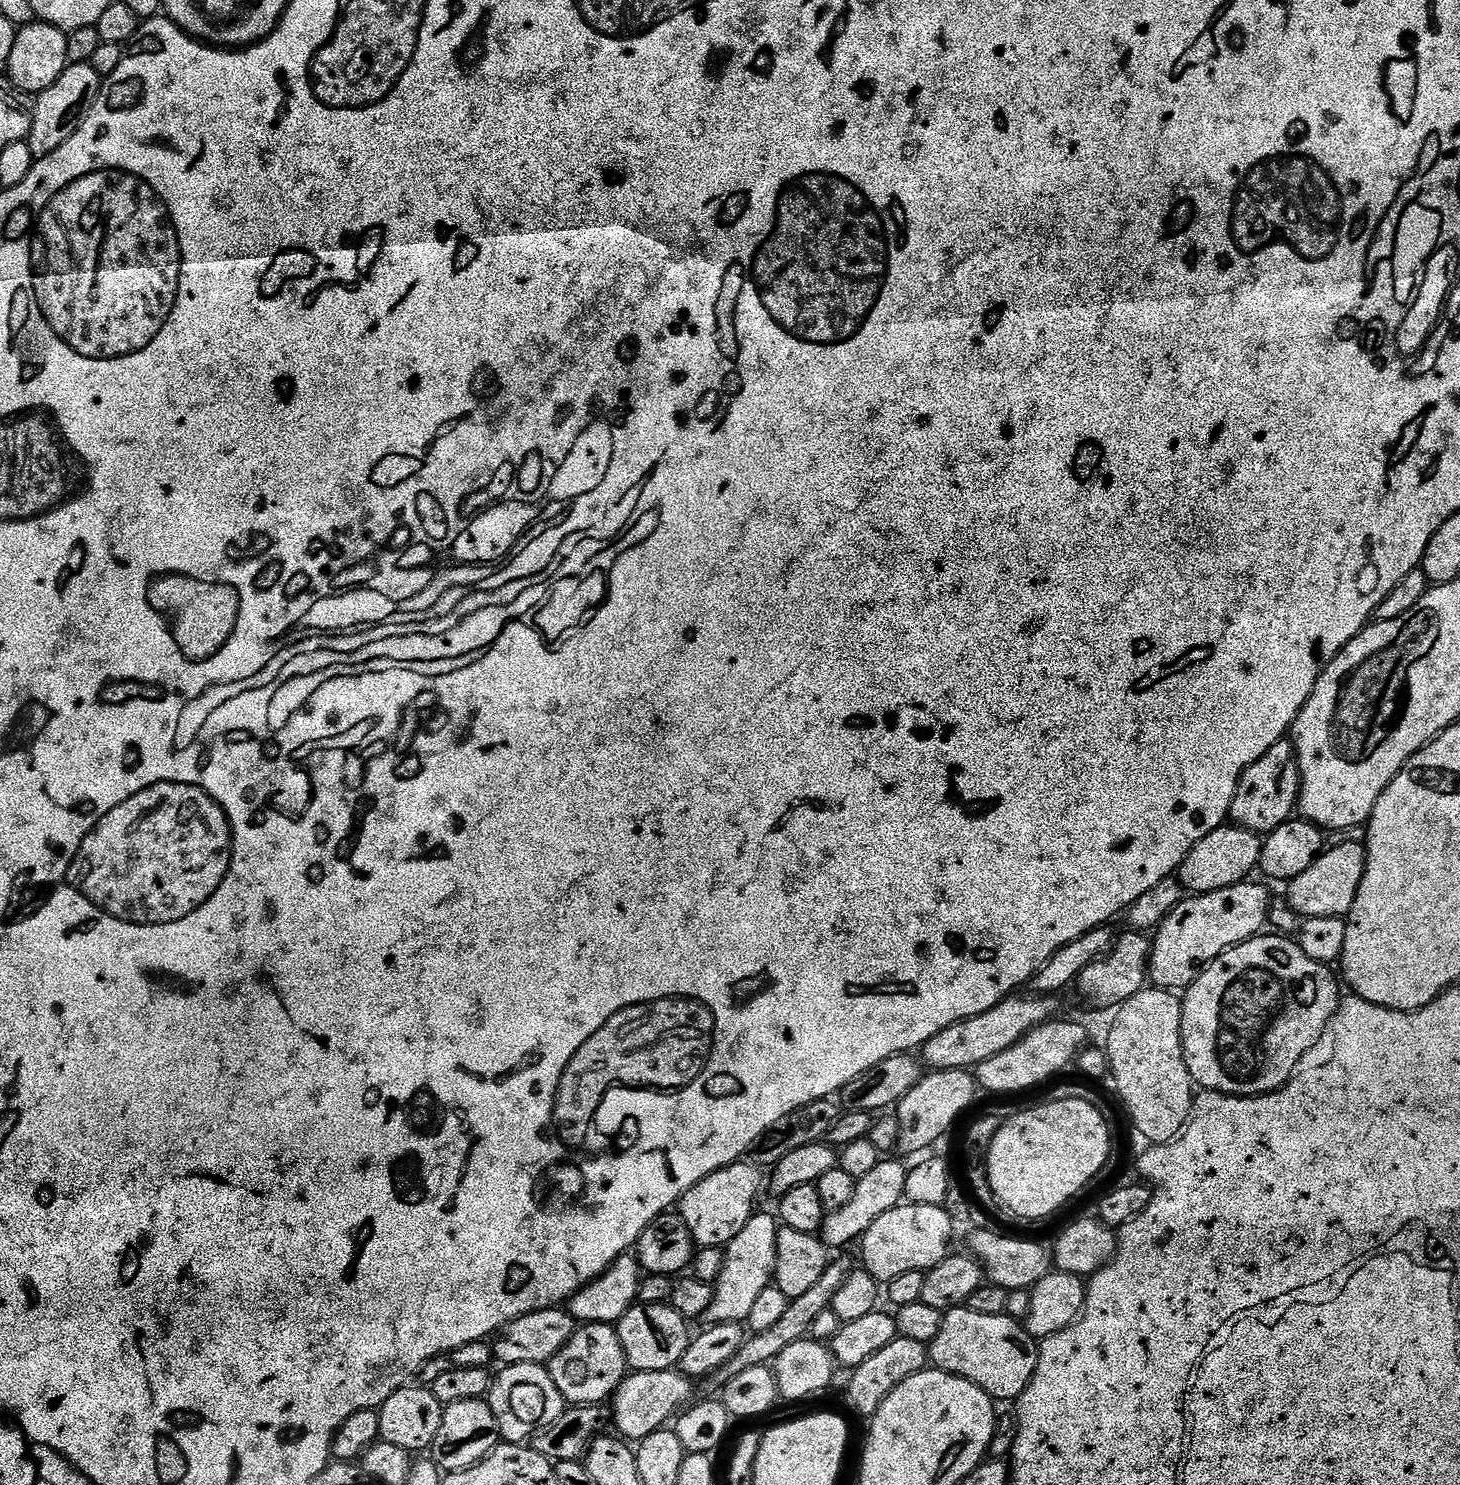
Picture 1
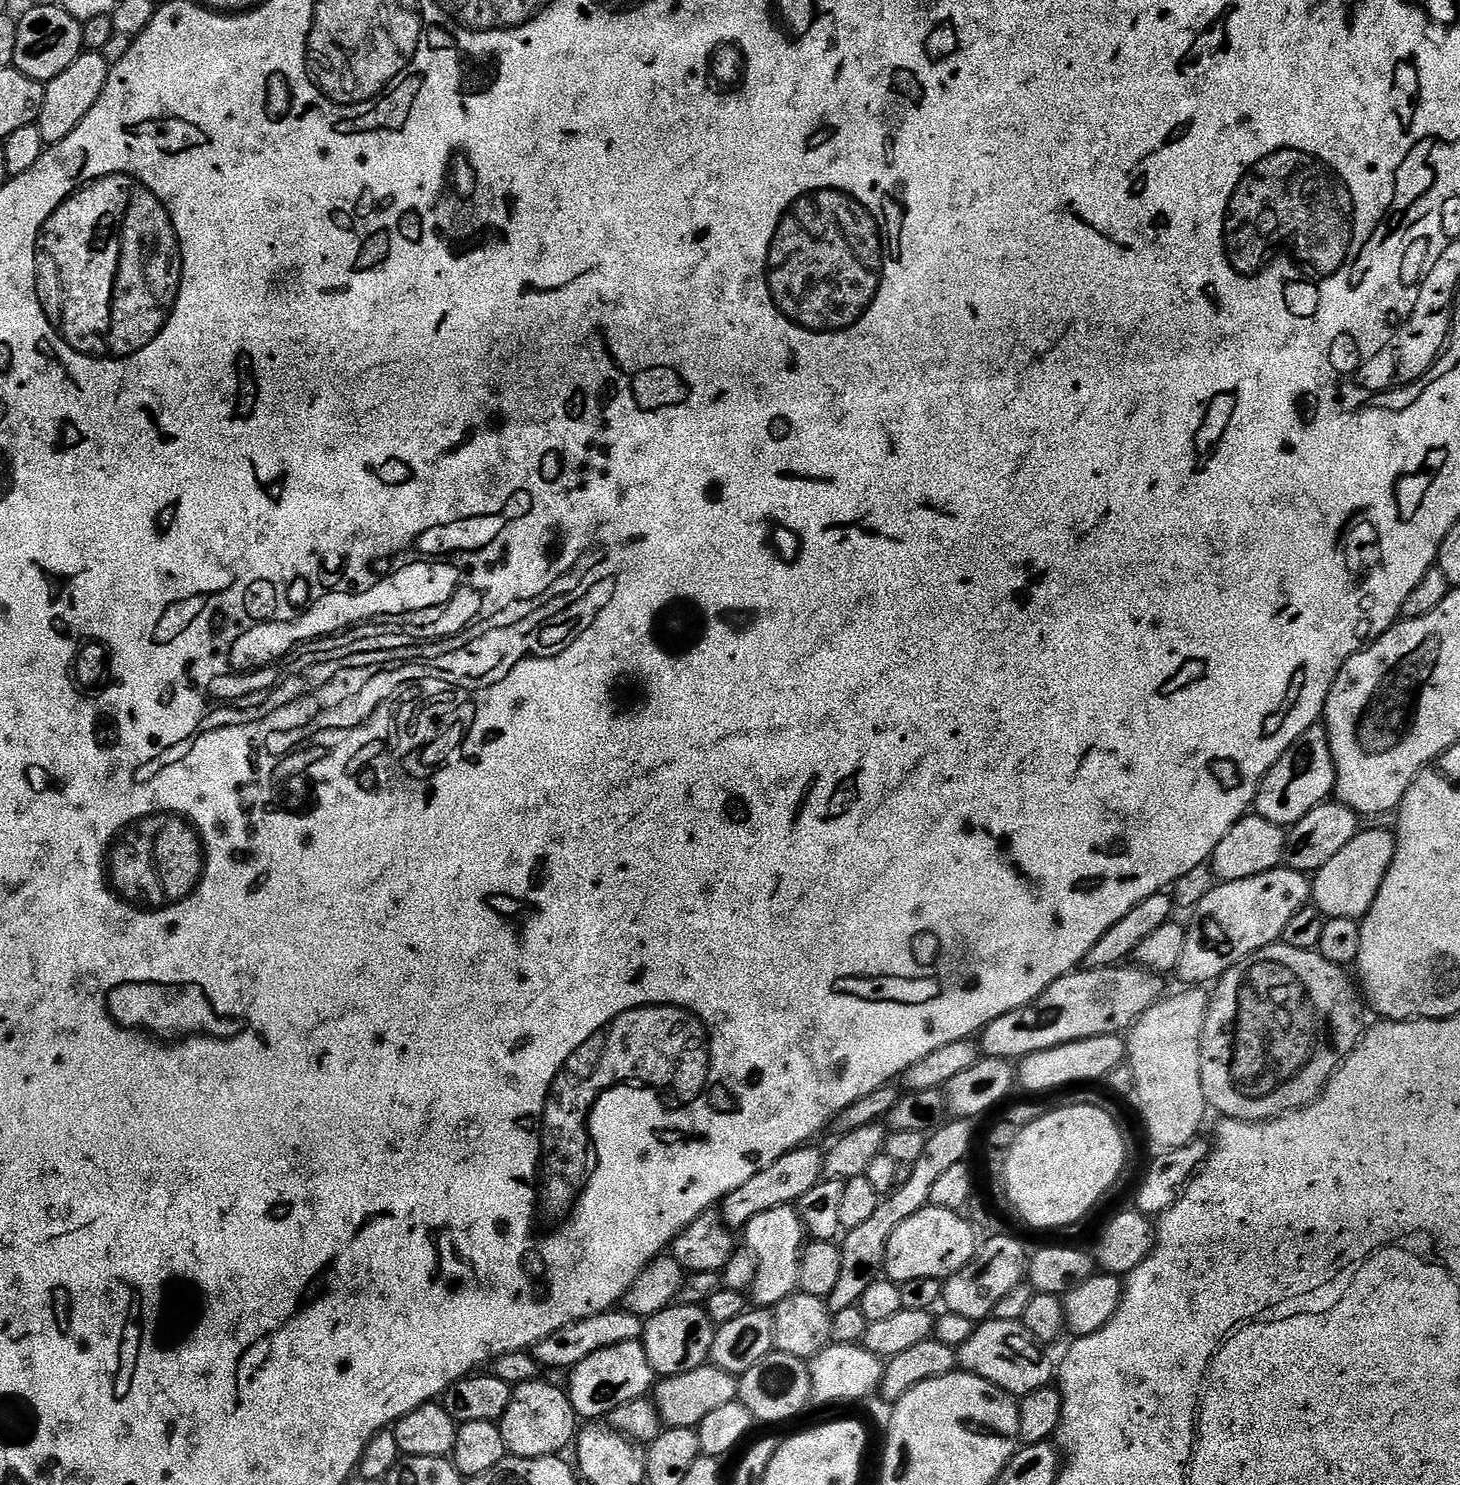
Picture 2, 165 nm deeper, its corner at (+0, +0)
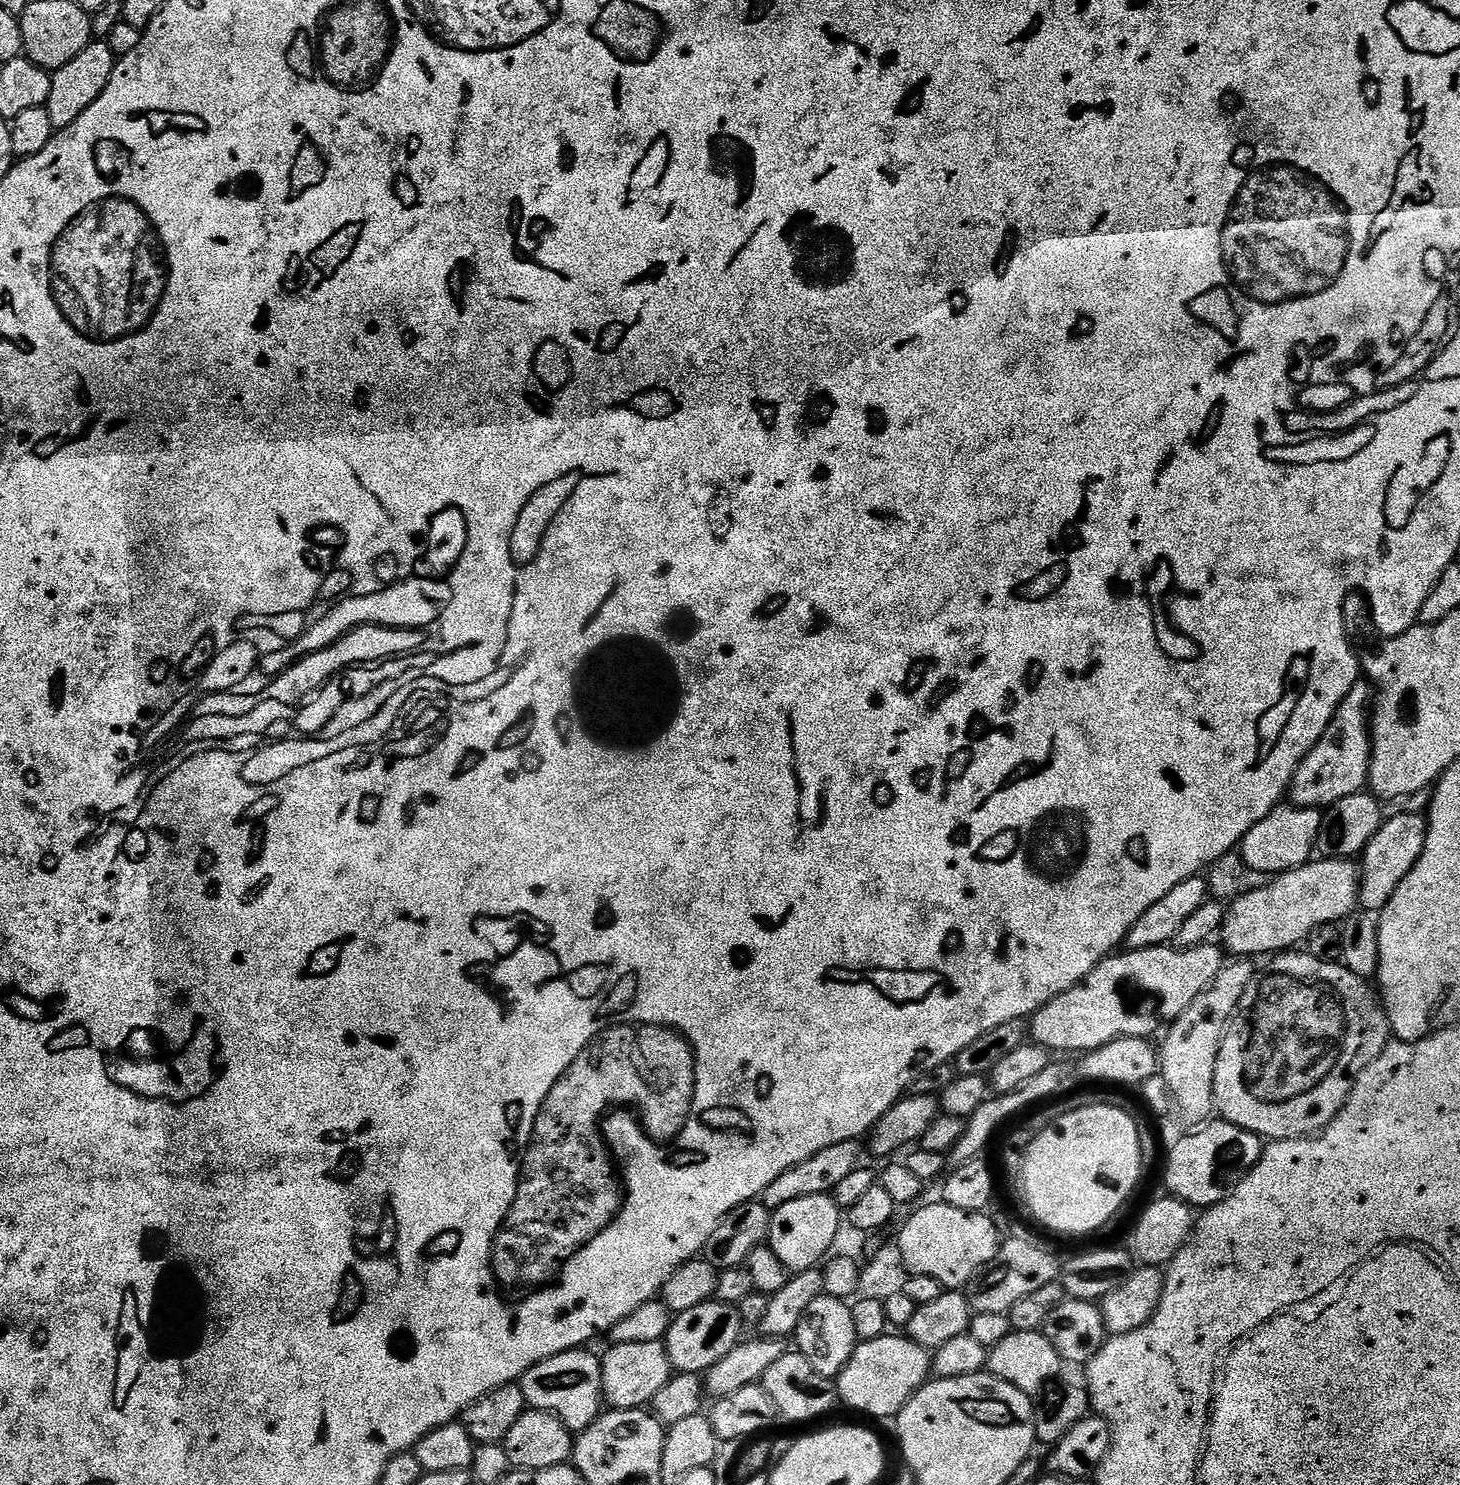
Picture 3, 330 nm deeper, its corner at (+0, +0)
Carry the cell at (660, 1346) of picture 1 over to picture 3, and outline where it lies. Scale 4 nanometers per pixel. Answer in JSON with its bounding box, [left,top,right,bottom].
[666,1298,746,1373]

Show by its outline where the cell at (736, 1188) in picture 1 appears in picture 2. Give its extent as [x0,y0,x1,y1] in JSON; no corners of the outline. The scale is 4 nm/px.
[722,1146,824,1230]

